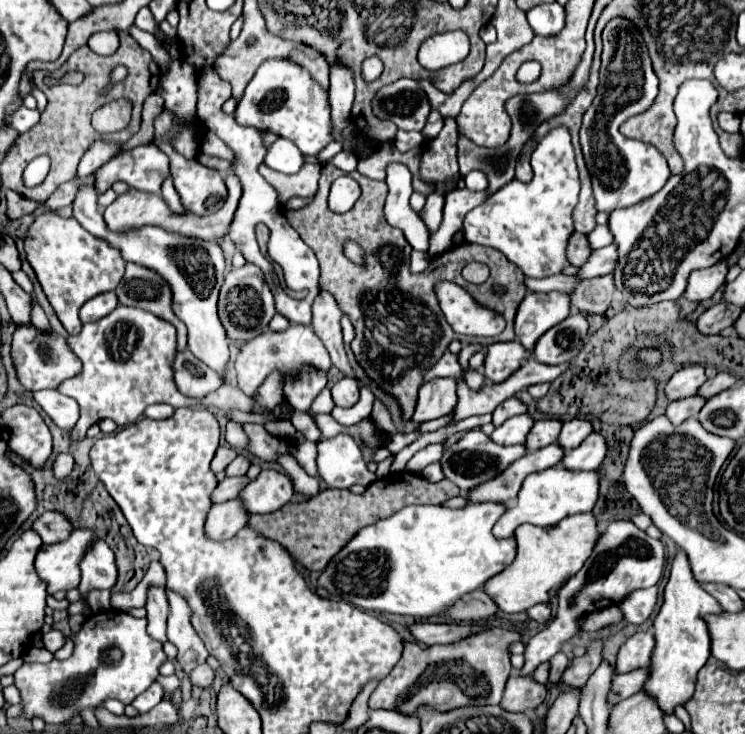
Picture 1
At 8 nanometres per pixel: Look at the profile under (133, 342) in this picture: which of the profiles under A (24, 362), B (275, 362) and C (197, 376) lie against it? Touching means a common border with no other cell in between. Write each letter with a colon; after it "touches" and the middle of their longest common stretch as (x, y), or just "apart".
A: touches (79, 361)
B: touches (243, 392)
C: touches (184, 393)

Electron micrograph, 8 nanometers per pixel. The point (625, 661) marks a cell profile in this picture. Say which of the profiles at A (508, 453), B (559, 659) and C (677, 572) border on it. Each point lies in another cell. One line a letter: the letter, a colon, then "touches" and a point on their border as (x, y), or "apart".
A: apart
B: apart
C: touches (653, 647)

